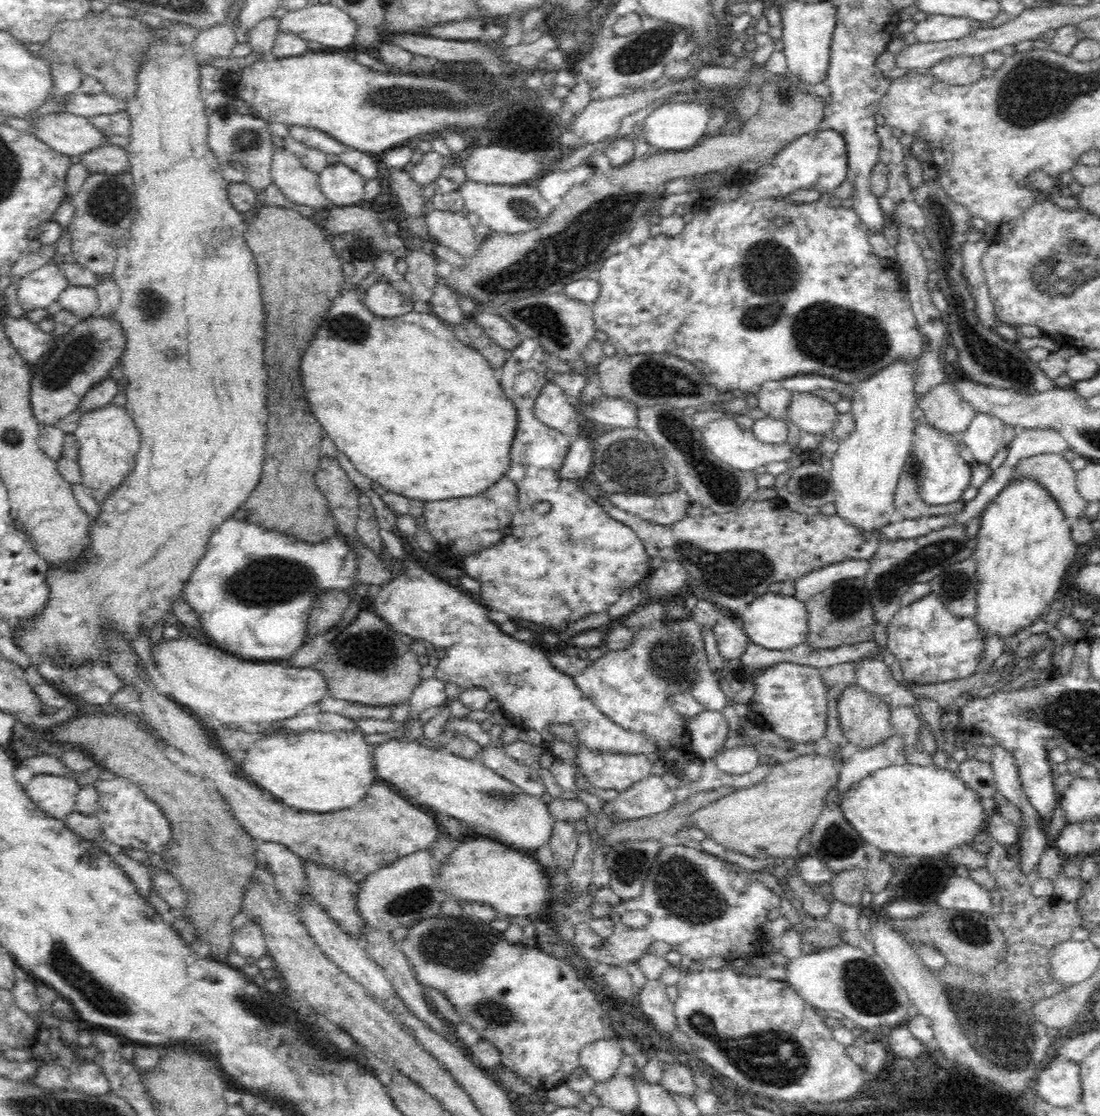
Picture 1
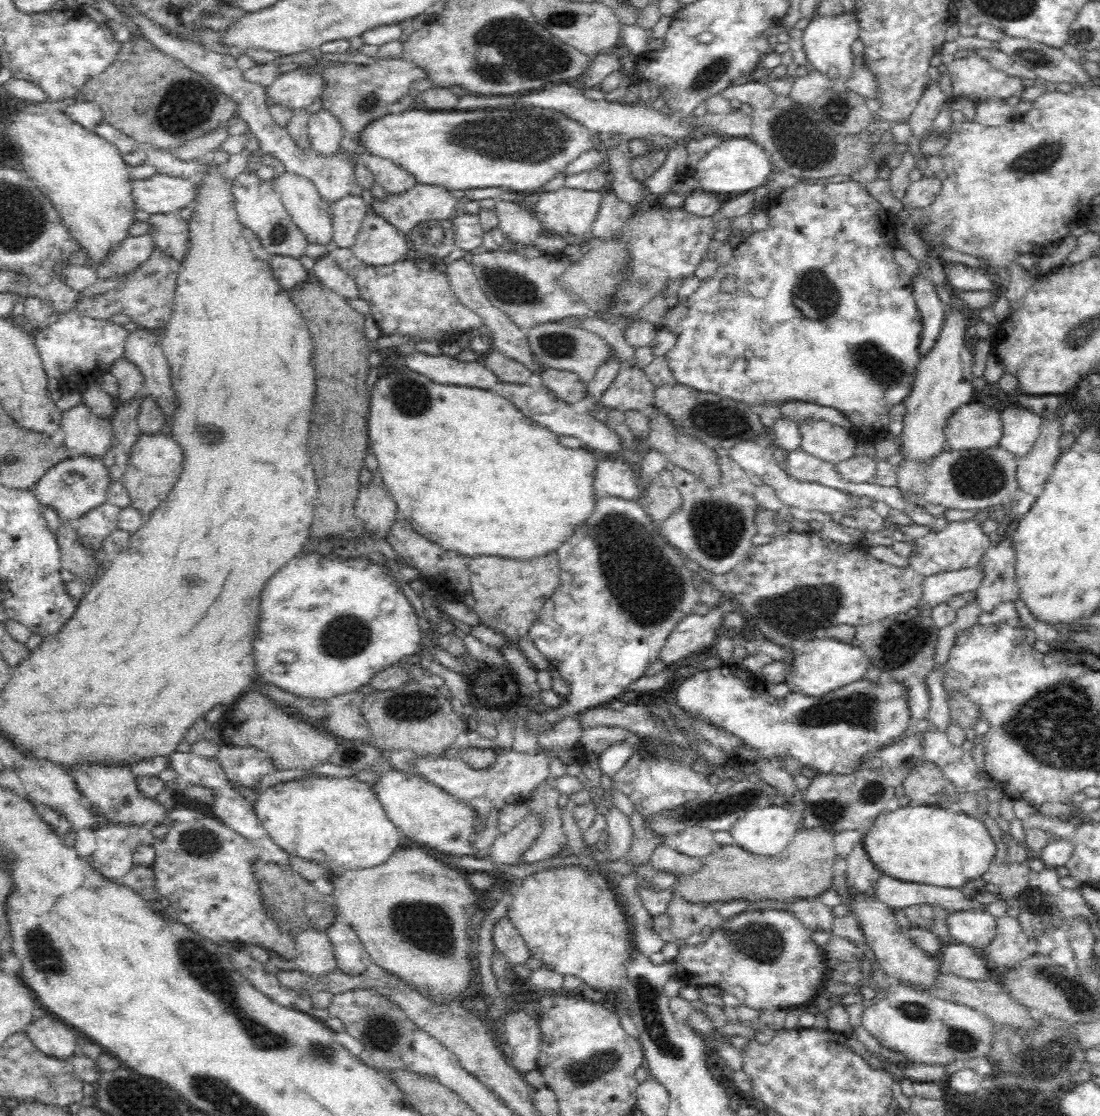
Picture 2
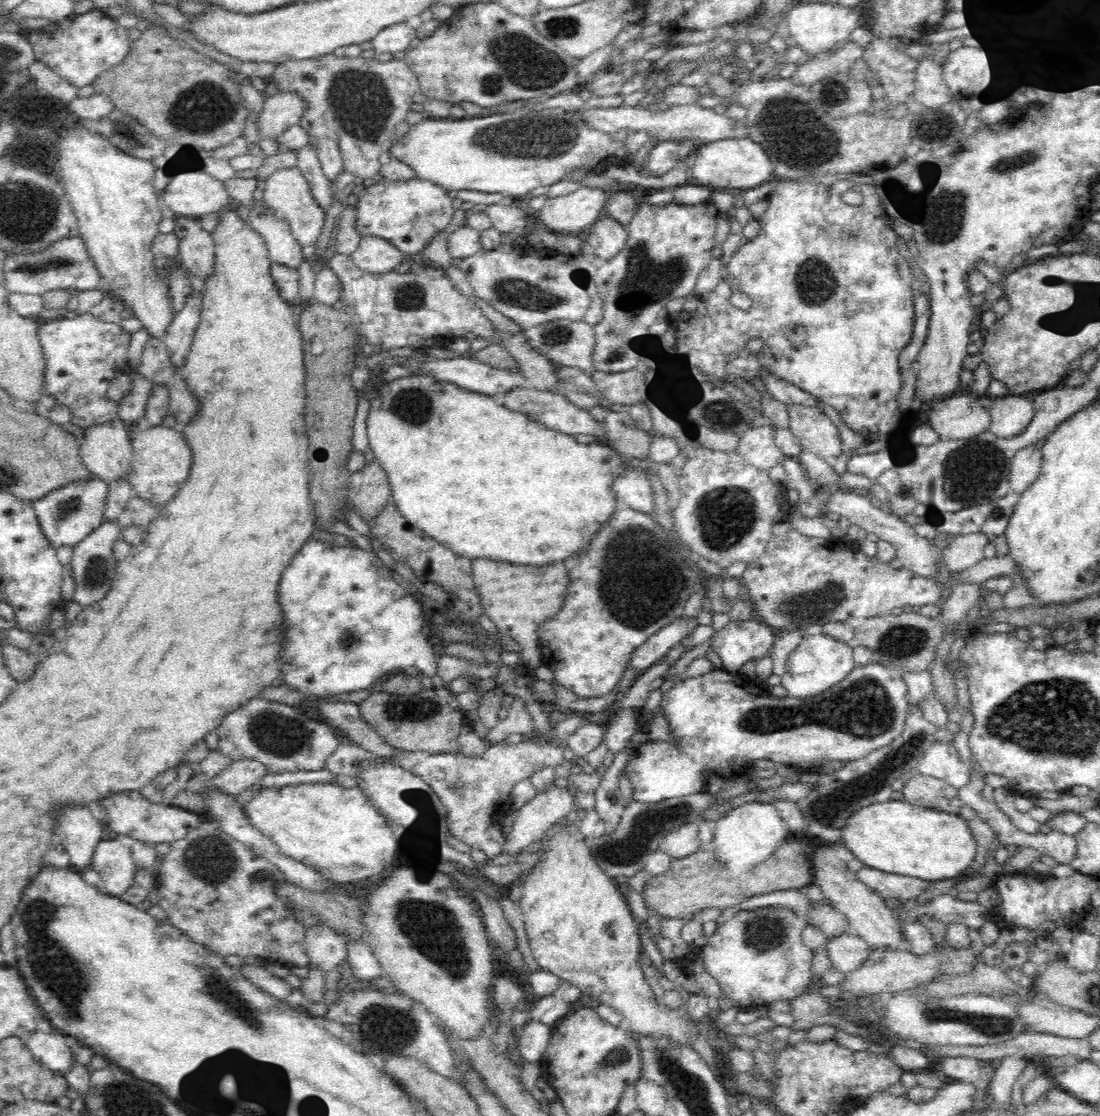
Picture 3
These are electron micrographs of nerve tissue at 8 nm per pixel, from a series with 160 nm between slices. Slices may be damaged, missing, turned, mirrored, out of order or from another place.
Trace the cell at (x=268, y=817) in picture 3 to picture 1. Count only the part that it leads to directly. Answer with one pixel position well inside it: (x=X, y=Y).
(x=310, y=772)

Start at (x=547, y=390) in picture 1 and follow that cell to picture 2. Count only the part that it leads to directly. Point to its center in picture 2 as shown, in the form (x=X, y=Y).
(x=613, y=477)

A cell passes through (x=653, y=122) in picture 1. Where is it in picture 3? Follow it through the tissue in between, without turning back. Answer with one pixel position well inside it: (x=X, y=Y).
(x=739, y=164)

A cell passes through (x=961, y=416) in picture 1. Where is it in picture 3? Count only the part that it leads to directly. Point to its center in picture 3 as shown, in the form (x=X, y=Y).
(x=960, y=418)

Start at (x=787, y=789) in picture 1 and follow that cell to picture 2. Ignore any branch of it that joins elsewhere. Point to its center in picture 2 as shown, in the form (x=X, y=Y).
(x=803, y=871)

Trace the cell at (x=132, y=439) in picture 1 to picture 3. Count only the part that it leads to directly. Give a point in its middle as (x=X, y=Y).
(x=162, y=460)

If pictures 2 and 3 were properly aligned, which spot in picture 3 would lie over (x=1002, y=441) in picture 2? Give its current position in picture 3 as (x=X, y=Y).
(x=997, y=436)

